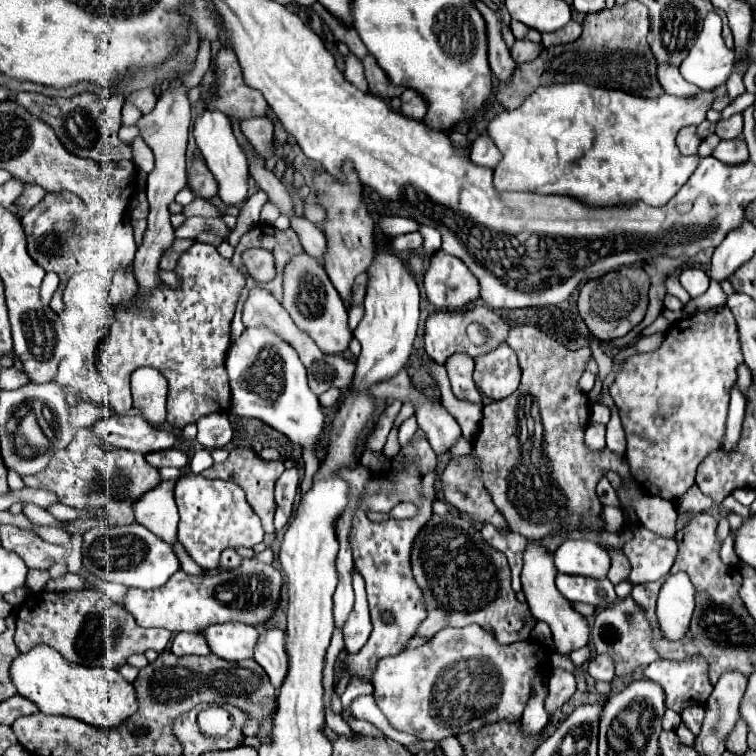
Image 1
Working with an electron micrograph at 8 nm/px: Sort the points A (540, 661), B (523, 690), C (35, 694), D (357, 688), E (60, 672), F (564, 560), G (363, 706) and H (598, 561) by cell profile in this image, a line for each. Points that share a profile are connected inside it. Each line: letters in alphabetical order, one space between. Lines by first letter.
A B
C E
D
F H
G

